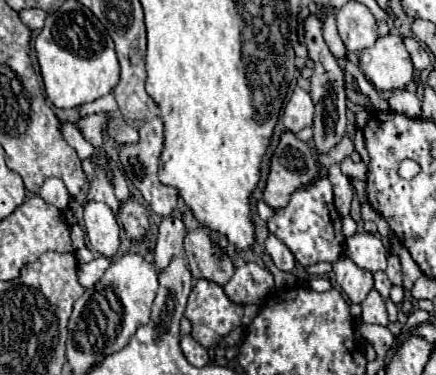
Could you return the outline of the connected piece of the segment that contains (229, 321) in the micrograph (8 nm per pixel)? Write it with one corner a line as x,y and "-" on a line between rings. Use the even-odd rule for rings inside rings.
199,280
191,290
185,316
193,324
191,336
205,348
217,344
227,332
241,326
243,306
233,304
221,286

